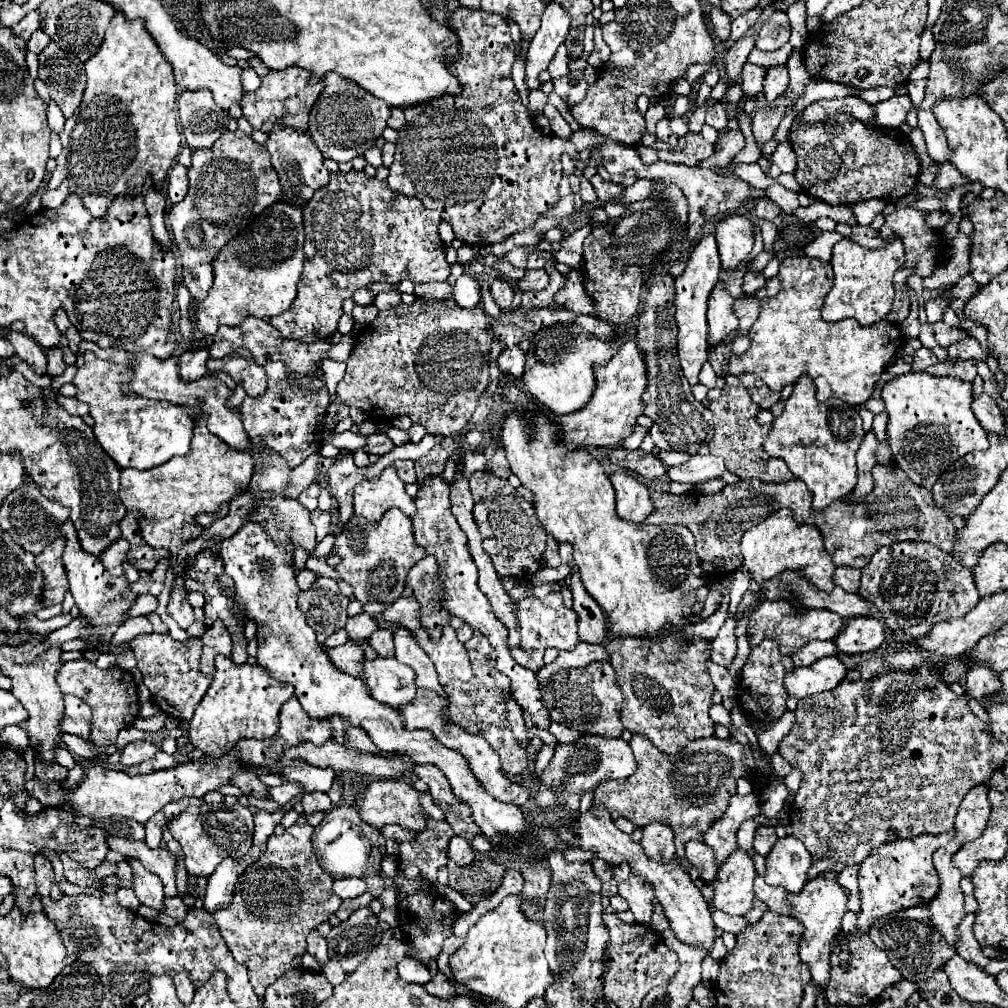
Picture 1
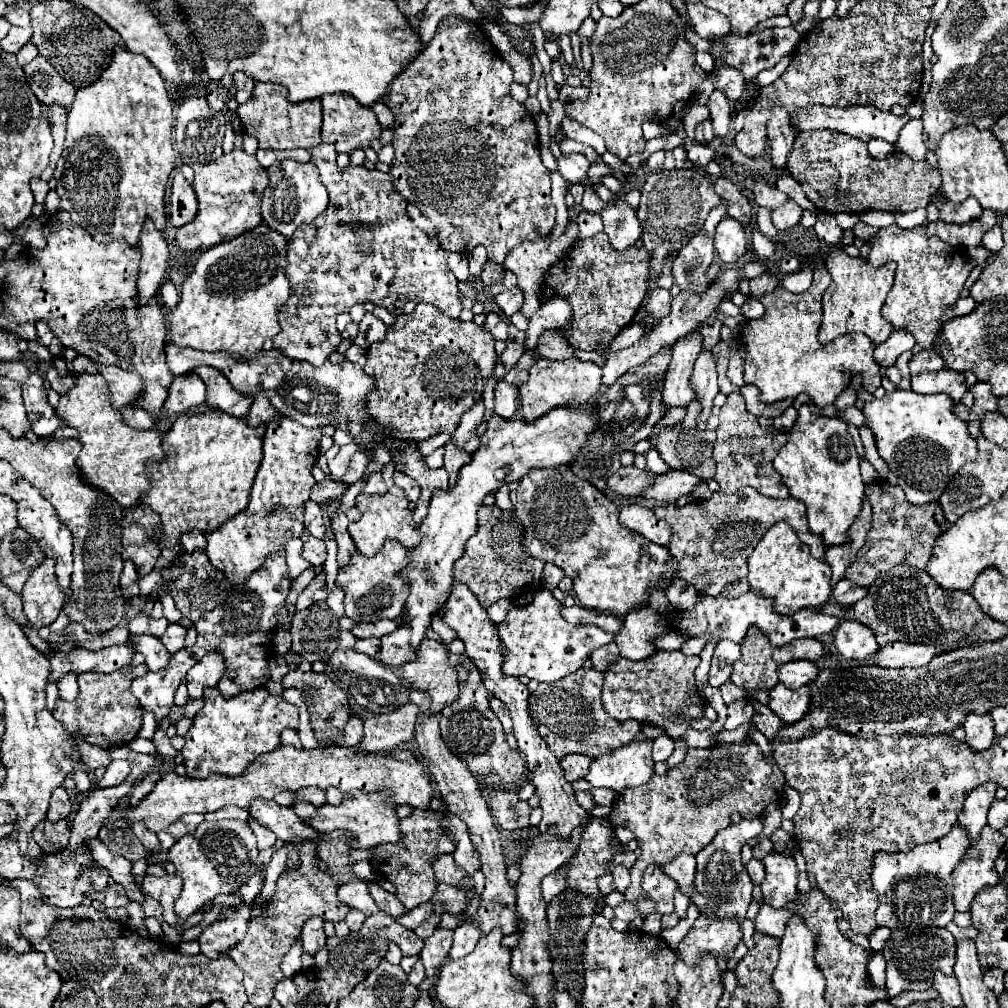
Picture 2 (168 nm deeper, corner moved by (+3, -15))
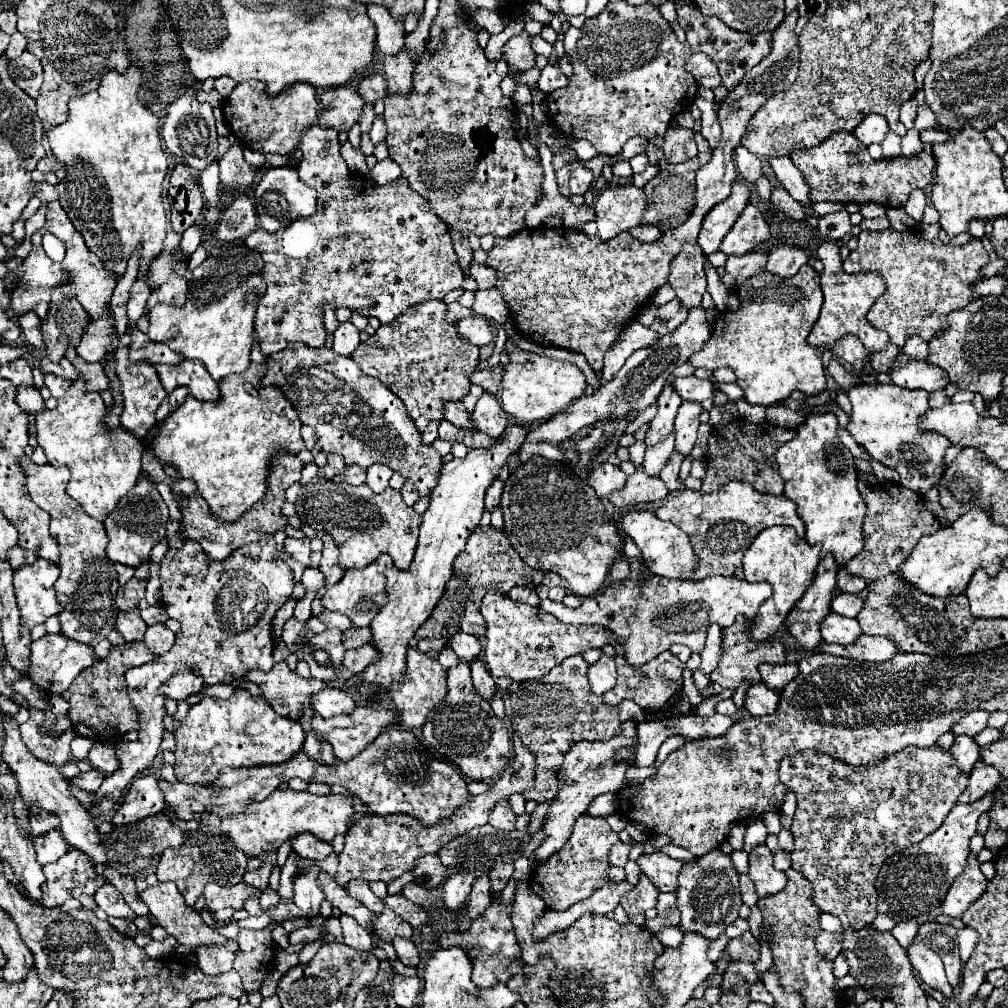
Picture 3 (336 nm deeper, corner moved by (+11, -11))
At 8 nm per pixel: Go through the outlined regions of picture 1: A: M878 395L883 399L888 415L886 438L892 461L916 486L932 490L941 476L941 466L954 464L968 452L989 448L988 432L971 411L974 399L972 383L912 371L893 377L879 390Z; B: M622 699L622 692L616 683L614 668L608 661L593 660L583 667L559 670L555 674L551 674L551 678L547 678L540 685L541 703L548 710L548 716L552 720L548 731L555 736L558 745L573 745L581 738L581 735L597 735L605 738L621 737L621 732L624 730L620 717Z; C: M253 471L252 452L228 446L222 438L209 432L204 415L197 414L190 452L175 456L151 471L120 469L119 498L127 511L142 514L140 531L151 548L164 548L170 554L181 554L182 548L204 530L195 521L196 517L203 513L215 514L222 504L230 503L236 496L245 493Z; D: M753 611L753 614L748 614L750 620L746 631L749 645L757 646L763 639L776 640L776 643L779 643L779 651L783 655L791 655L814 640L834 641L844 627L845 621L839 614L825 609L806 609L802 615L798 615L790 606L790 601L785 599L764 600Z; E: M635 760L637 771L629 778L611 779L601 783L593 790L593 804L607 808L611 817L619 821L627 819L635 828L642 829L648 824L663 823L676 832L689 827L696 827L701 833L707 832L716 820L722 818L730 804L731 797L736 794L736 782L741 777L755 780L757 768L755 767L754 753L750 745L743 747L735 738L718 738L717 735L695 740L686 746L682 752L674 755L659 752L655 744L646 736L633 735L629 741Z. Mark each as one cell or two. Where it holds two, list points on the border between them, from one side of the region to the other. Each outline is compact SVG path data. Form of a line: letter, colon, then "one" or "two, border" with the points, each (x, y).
A: one
B: two, border (552, 722), (555, 721), (564, 726), (571, 727), (580, 735)
C: one
D: one
E: one

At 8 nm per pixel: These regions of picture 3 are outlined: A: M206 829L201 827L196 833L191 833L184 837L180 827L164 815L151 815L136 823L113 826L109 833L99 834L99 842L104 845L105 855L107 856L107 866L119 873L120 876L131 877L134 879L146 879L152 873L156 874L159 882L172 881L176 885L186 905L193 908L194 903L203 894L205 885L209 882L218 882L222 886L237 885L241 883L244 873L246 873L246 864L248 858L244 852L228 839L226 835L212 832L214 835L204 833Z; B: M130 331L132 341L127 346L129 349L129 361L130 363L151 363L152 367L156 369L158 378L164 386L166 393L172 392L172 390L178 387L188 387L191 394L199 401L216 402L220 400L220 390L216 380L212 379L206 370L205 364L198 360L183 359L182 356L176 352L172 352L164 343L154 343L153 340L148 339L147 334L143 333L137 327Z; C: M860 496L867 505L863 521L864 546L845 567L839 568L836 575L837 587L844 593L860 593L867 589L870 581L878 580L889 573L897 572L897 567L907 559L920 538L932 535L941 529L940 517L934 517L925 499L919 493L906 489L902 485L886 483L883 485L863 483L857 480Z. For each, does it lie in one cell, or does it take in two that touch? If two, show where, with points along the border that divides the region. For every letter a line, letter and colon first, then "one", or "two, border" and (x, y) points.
A: two, border (185, 837), (178, 846), (168, 847), (159, 856), (155, 872)
B: two, border (183, 359), (177, 363), (151, 363)
C: two, border (844, 568), (857, 575), (869, 581)

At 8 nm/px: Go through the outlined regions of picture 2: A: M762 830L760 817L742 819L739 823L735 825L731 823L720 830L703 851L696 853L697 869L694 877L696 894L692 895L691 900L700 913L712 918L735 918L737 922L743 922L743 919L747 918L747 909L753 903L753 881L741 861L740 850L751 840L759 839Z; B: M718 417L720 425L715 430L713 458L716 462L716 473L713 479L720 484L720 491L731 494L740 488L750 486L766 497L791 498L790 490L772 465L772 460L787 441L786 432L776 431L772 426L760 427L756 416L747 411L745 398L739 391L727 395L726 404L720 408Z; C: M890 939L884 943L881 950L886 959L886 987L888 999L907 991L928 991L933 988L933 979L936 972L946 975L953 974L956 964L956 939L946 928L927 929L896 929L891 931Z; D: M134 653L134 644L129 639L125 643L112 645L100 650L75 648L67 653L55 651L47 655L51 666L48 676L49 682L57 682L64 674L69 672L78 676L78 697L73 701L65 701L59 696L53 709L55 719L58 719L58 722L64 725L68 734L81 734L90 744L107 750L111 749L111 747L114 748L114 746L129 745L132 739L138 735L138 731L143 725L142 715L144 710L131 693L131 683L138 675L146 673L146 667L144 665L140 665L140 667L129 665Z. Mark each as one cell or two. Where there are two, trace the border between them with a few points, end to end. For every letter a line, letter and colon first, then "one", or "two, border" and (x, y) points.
A: one
B: one
C: one
D: two, border (129, 665), (107, 673), (87, 671), (77, 675)

